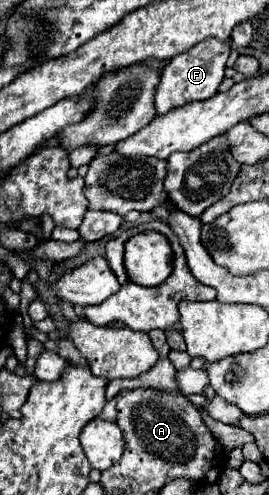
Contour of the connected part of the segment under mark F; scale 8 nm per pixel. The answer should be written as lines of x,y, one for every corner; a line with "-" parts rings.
203,40
201,44
193,46
189,52
177,54
173,60
169,60
169,68
161,72
159,86
155,90
155,110
157,114
167,114
173,108
179,108
193,100
207,100
217,94
217,88
223,80
225,62
231,48
227,42
219,40

